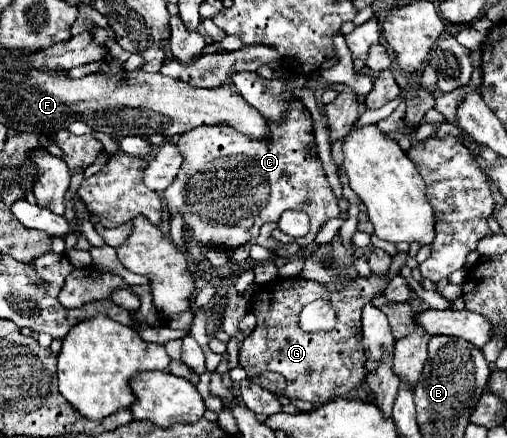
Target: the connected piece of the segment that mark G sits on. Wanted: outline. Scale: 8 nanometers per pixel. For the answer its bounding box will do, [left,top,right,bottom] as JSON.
[240,263,404,405]

